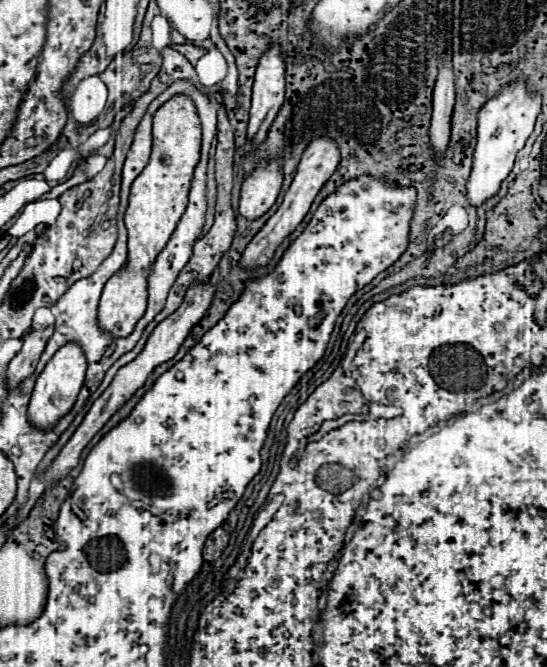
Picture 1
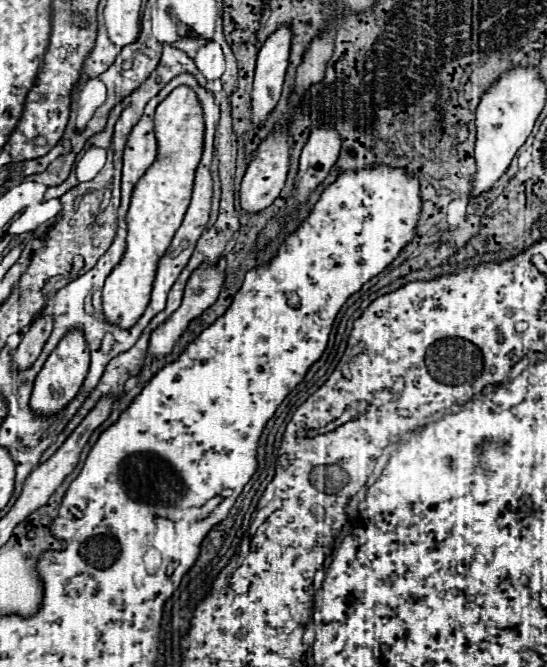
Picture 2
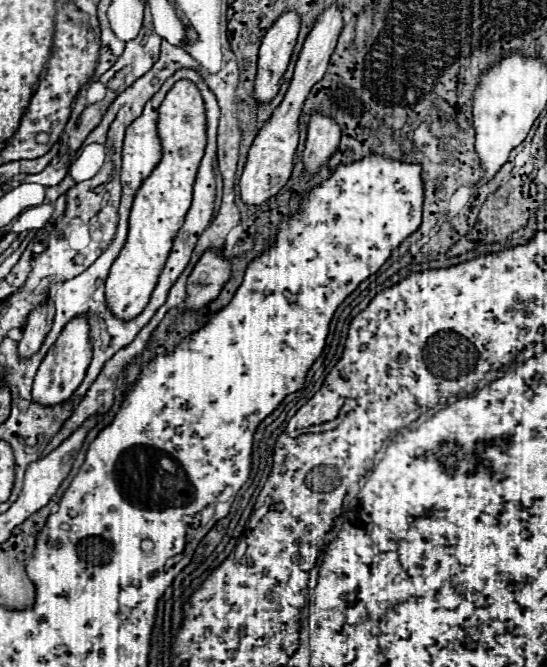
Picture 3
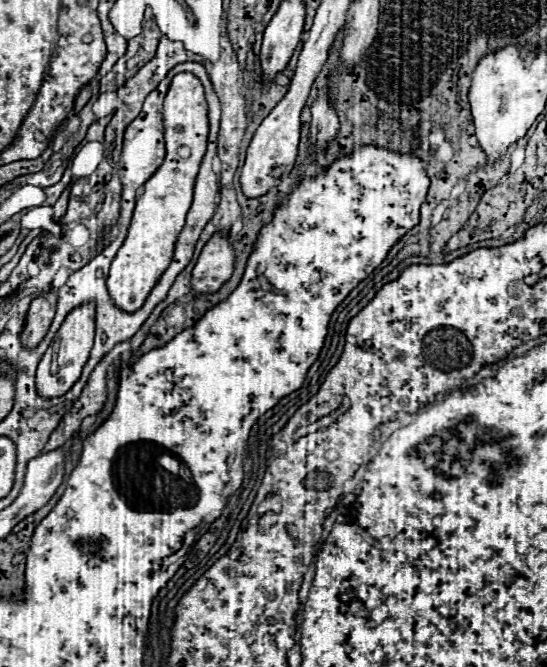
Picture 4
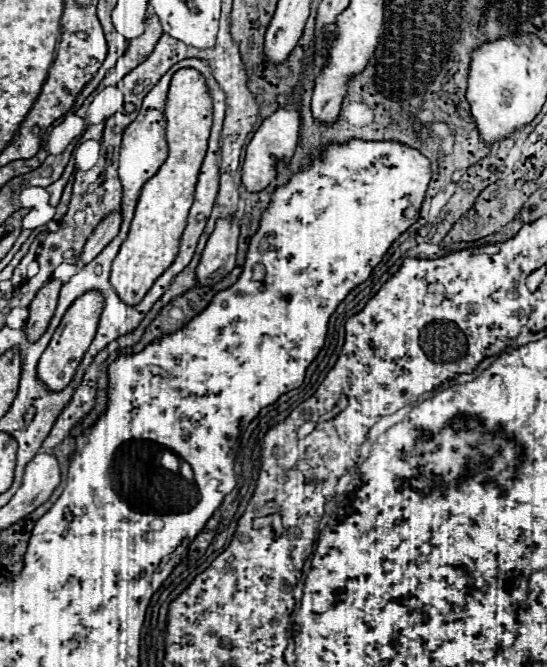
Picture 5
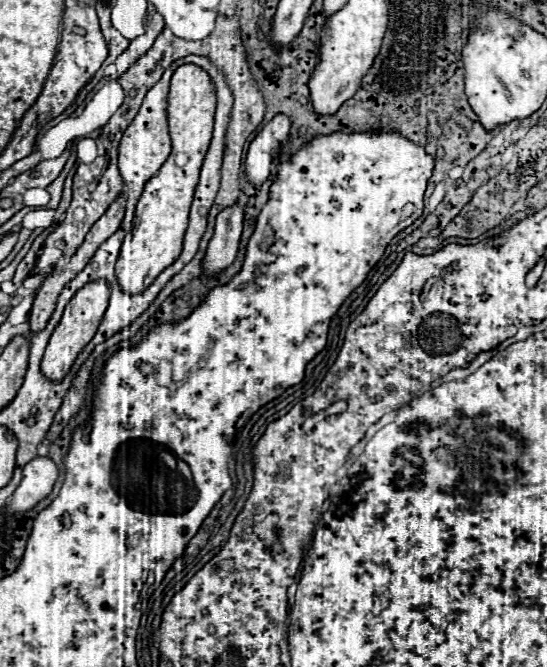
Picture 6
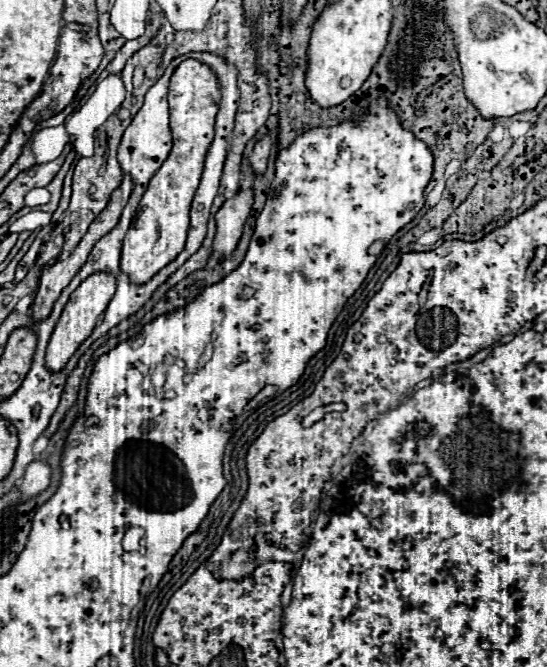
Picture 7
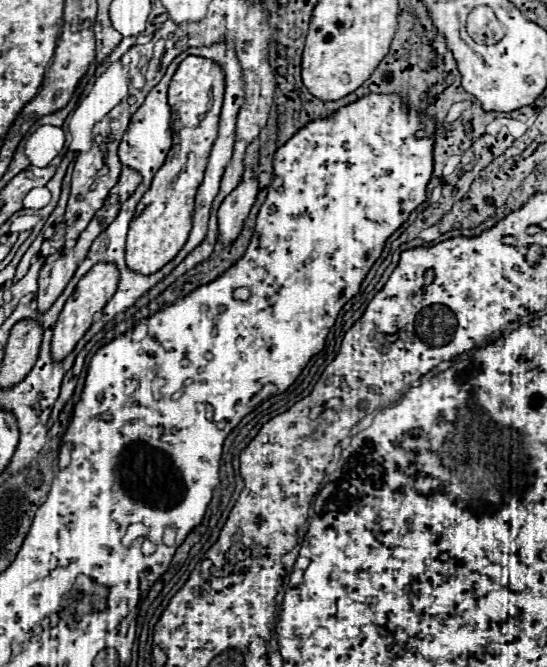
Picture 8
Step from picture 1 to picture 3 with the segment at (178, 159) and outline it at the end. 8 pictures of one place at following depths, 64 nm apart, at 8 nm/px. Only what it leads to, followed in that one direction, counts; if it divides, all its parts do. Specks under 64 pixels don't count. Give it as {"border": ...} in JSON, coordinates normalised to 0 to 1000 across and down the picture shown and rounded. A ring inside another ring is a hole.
{"border":[[[329,120],[307,138],[289,162],[289,204],[296,213],[296,240],[245,294],[234,333],[234,360],[194,417],[194,459],[208,474],[216,474],[216,480],[245,480],[245,474],[267,462],[314,375],[314,360],[336,336],[336,324],[351,303],[351,279],[377,222],[373,150],[358,126]]]}

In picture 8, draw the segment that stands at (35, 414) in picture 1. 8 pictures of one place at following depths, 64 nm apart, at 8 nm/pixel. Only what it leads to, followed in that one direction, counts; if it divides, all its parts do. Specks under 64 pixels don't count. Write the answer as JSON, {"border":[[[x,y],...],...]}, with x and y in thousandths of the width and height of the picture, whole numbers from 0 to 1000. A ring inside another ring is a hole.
{"border":[[[176,396],[139,429],[139,435],[132,438],[132,444],[121,450],[117,465],[99,489],[99,504],[95,504],[95,516],[91,516],[91,528],[95,528],[95,540],[99,543],[113,543],[143,516],[143,510],[161,498],[165,486],[168,486],[168,474],[176,468],[186,468],[186,462],[197,456],[201,444],[208,444],[216,432],[216,402],[208,396]]]}

